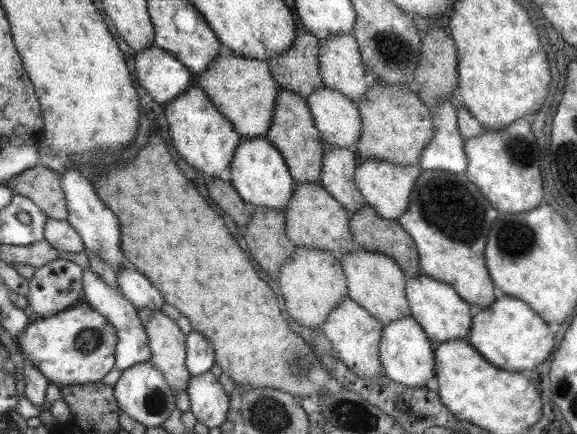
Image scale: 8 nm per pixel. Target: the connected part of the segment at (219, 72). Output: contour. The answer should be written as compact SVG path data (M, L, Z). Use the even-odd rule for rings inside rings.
M223 51L209 67L195 76L195 86L204 90L216 109L232 122L233 129L241 138L266 137L277 105L278 86L265 61Z

